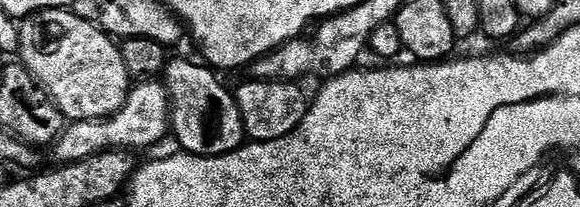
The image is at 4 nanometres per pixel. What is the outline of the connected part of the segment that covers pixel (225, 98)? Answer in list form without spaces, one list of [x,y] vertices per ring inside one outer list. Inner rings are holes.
[[[171,58],[166,64],[164,86],[170,99],[170,131],[178,138],[182,146],[179,148],[185,154],[204,157],[227,155],[243,146],[247,138],[238,100],[235,92],[231,88],[229,91],[209,66],[198,63],[190,59]]]

